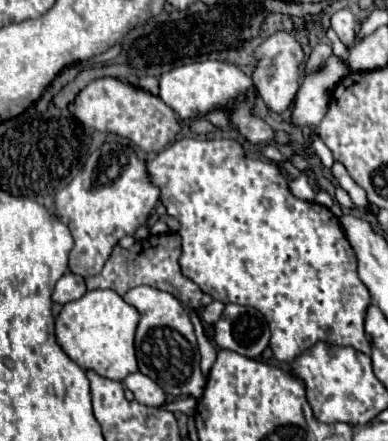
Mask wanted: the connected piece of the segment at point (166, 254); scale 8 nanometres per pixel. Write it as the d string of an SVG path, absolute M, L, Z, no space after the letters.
M174 232L160 234L160 236L150 234L142 242L134 242L134 246L130 246L130 248L122 248L116 244L110 258L106 260L102 272L86 278L86 288L88 290L96 290L96 288L114 290L120 296L124 296L134 286L142 286L142 284L154 286L158 290L166 290L166 292L174 294L174 298L178 298L180 304L186 306L190 312L200 312L202 290L180 272L180 266L178 266L180 252L182 252L180 250L180 234L174 234Z

